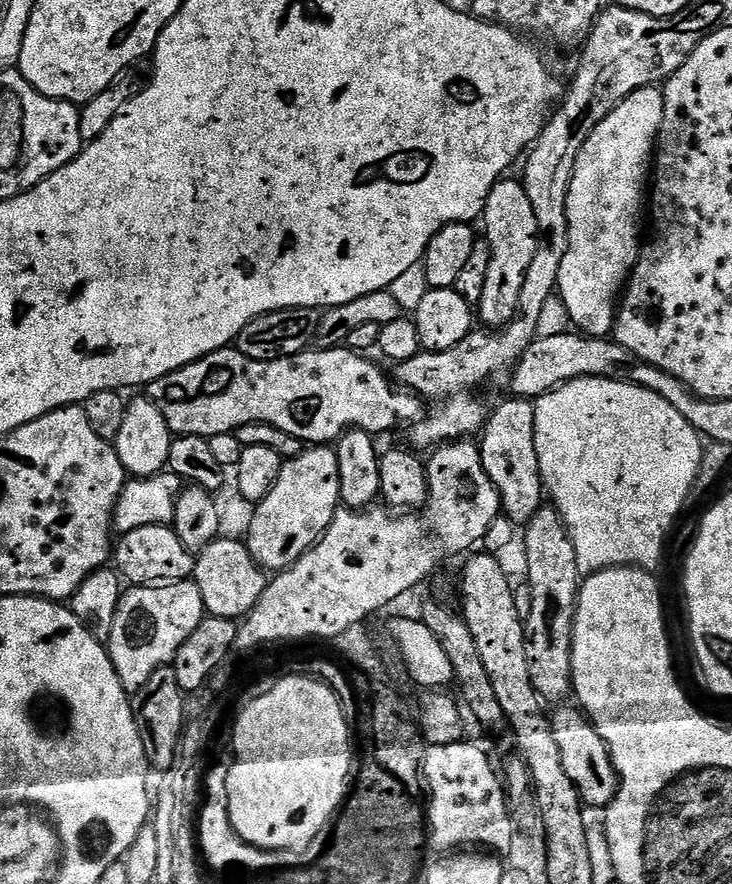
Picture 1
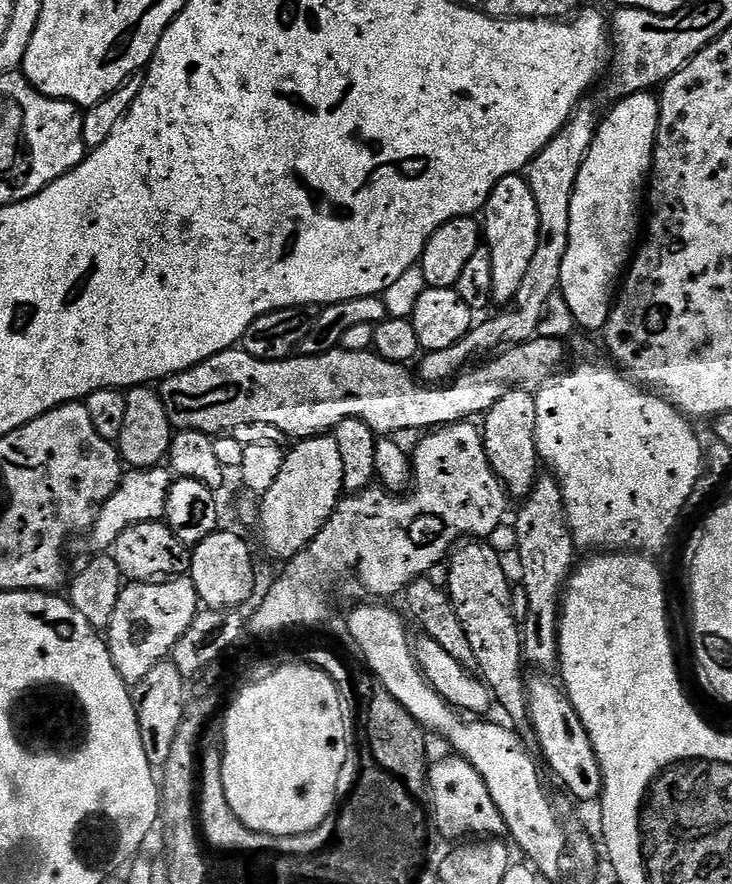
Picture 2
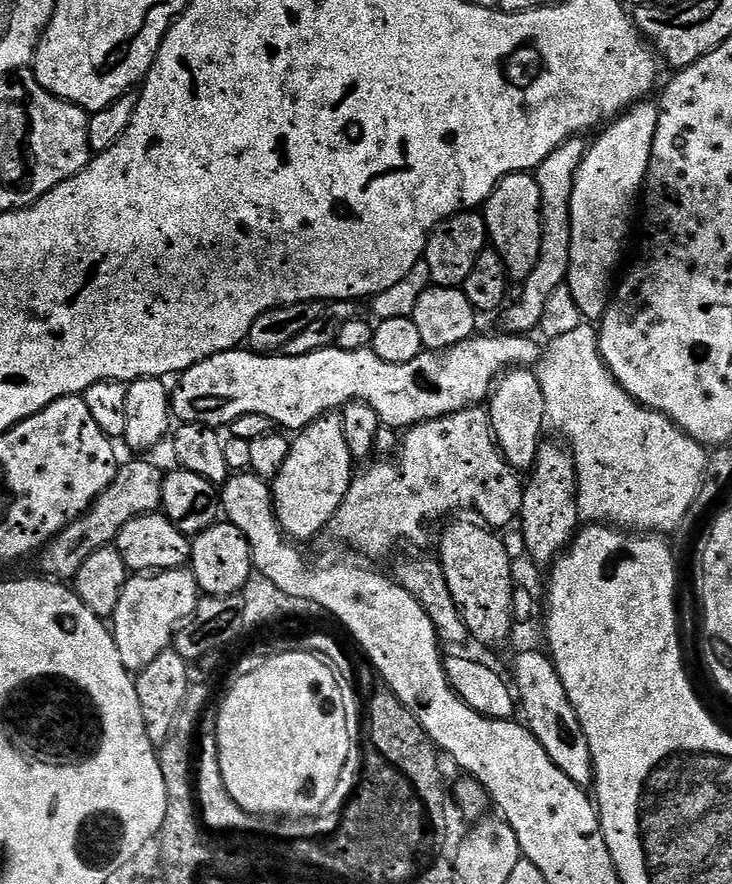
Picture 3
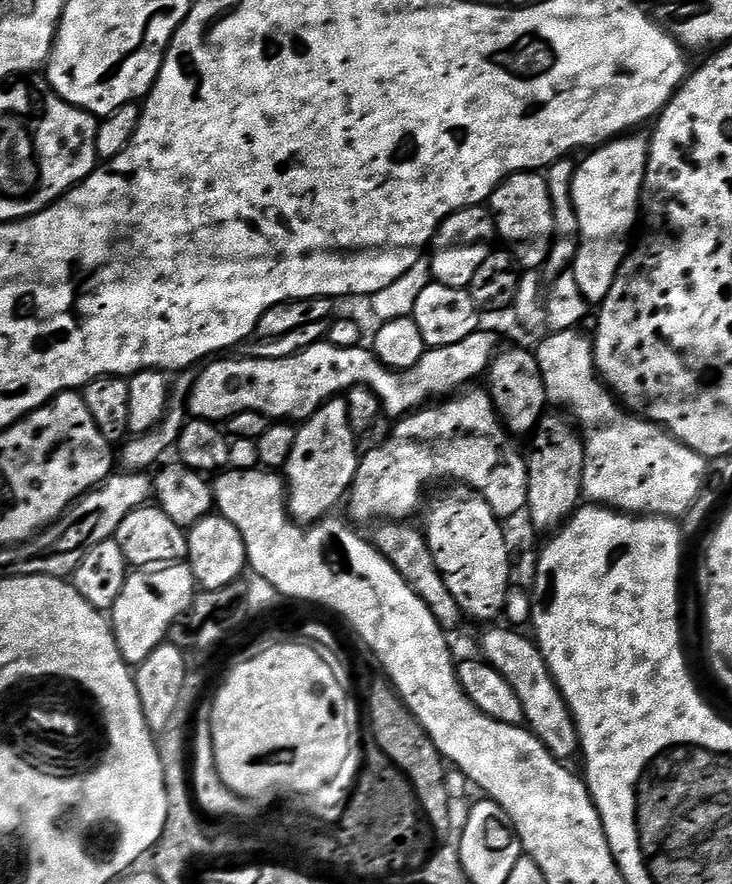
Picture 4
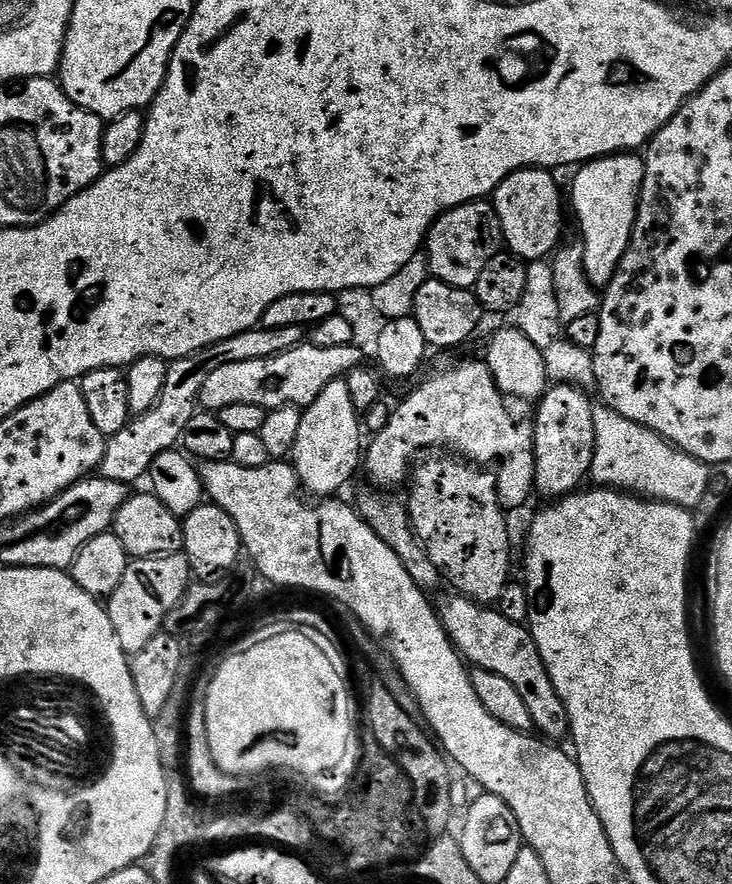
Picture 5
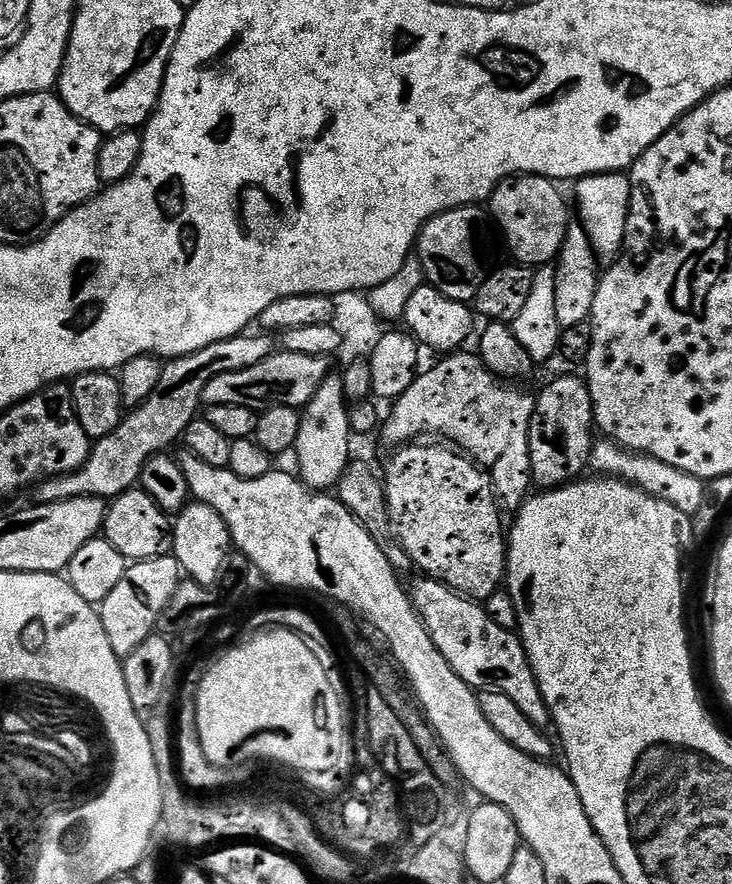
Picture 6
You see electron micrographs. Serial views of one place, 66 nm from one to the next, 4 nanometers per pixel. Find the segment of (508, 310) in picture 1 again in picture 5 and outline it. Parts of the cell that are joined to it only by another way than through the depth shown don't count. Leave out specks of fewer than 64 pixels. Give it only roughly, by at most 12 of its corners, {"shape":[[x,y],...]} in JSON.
{"shape":[[520,168],[490,197],[507,251],[551,257],[566,196],[547,168]]}

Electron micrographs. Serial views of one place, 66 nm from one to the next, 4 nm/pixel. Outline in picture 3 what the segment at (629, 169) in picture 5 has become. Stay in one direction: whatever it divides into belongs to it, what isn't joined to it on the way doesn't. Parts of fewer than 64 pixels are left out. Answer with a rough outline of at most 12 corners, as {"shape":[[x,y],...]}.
{"shape":[[633,105],[585,151],[566,283],[585,321],[648,175],[659,117]]}

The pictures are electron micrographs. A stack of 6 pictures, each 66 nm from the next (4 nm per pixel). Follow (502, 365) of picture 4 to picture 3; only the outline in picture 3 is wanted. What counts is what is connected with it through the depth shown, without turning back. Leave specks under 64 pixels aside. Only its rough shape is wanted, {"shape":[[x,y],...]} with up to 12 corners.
{"shape":[[513,368],[488,400],[500,452],[531,469],[546,426],[535,371]]}

